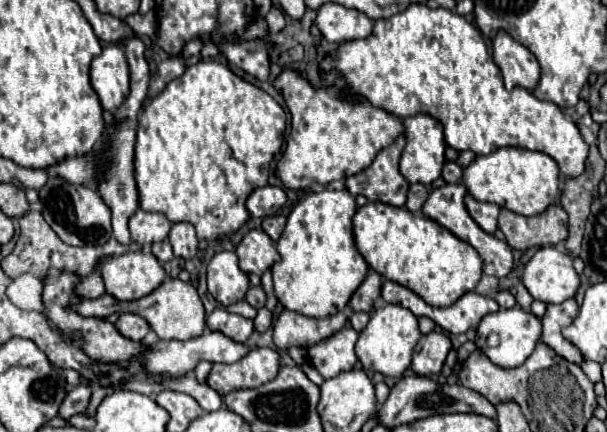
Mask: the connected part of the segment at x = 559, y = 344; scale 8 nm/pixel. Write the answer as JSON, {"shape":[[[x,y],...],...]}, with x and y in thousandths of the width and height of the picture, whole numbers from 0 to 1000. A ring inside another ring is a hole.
{"shape":[[[939,690],[919,708],[906,704],[896,736],[893,736],[893,755],[896,755],[896,769],[893,769],[893,792],[903,796],[909,810],[916,810],[916,819],[923,819],[926,829],[932,829],[936,838],[946,838],[946,843],[959,843],[962,838],[962,824],[956,819],[956,810],[949,810],[949,801],[942,801],[929,778],[926,778],[926,759],[939,755],[942,741],[949,736],[952,727],[952,708],[949,708],[949,694]]]}

